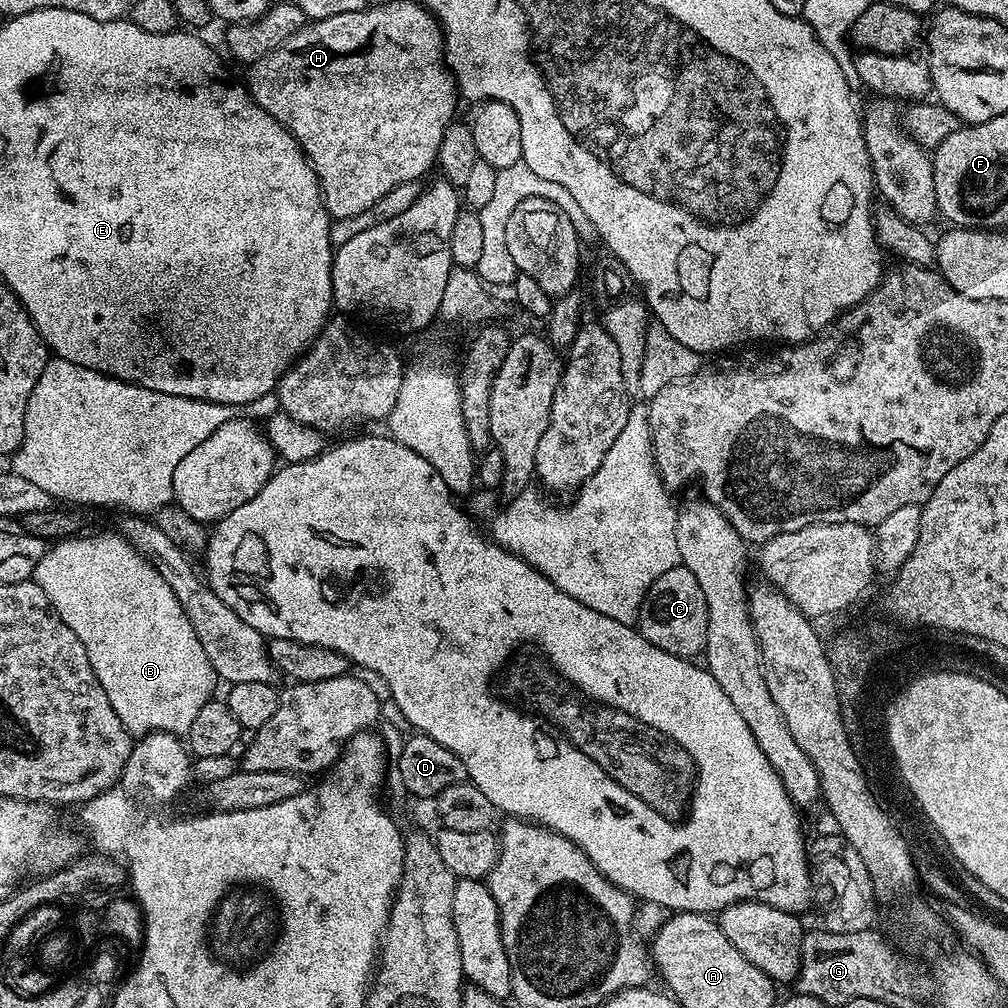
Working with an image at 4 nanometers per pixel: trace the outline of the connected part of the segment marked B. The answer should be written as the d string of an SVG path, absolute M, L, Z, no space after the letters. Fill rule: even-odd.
M115 531L100 532L97 536L84 535L77 534L71 538L61 538L45 551L44 557L36 567L34 577L36 585L55 606L56 615L60 620L66 622L66 626L70 626L74 634L78 634L78 642L86 646L86 658L90 658L90 666L102 690L106 690L106 698L110 698L110 706L114 706L114 714L122 718L122 726L126 726L126 730L136 738L146 736L150 732L171 732L177 738L183 737L190 730L190 722L194 722L198 710L202 710L202 706L206 706L206 702L213 699L215 692L212 691L215 690L216 684L218 685L214 666L210 666L210 658L206 658L206 650L202 650L202 642L198 642L198 634L194 634L194 626L190 626L190 618L186 618L186 610L178 606L178 598L174 598L174 590L166 586L166 578L158 574L156 567L145 556L138 554L138 550L134 550L134 546L130 546L130 542Z

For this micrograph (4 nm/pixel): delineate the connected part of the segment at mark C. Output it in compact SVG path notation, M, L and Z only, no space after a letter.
M677 566L666 570L662 578L655 580L644 595L635 627L654 646L668 650L670 654L685 658L696 658L706 646L706 598L702 595L702 586L690 570Z

